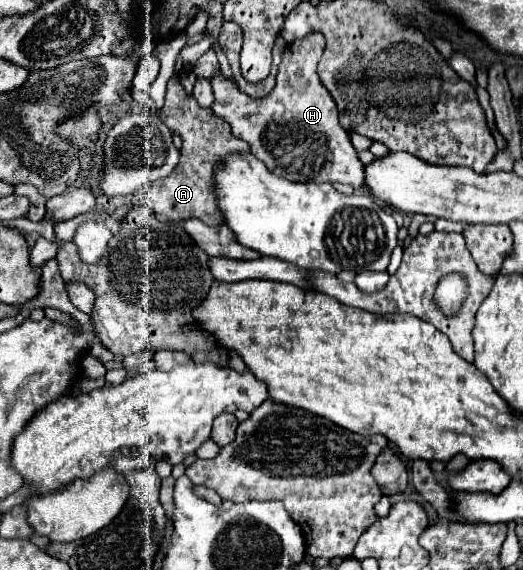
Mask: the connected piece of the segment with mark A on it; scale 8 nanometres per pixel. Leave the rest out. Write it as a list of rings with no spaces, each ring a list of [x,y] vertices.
[[[170,80],[166,88],[166,102],[160,112],[162,122],[182,136],[182,148],[180,148],[180,162],[172,176],[160,178],[152,184],[152,204],[156,214],[170,216],[174,222],[184,222],[190,218],[198,218],[208,226],[222,226],[224,216],[220,216],[220,208],[216,204],[216,192],[214,192],[214,170],[224,162],[228,154],[234,152],[250,152],[248,144],[244,140],[238,140],[232,136],[228,124],[212,110],[204,110],[196,104],[194,98],[186,96],[182,84],[178,80]]]

